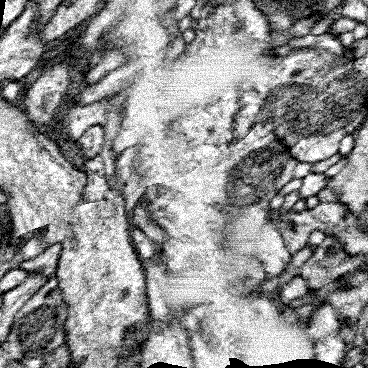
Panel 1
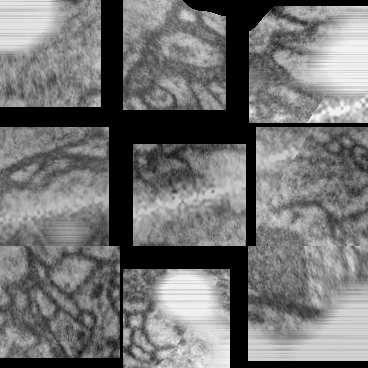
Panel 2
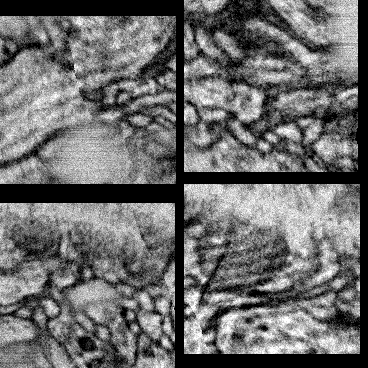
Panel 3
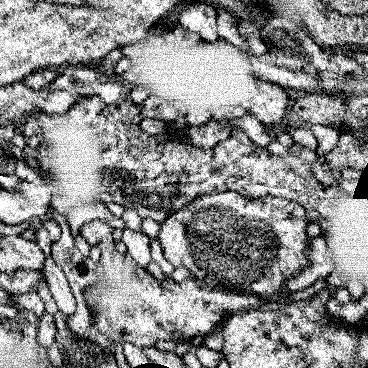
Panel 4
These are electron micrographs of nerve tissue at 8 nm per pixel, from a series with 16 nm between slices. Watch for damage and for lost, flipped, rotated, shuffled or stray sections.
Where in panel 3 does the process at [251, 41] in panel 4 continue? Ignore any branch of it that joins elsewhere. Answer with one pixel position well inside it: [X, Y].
[227, 42]

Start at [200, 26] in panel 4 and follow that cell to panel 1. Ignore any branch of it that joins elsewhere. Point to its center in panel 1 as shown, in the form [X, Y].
[76, 120]

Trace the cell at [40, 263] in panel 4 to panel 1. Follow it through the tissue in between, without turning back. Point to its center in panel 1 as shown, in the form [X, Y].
[324, 332]

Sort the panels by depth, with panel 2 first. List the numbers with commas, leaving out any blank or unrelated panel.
2, 1, 3, 4

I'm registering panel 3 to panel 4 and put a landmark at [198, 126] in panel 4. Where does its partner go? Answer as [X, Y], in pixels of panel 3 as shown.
[191, 126]

